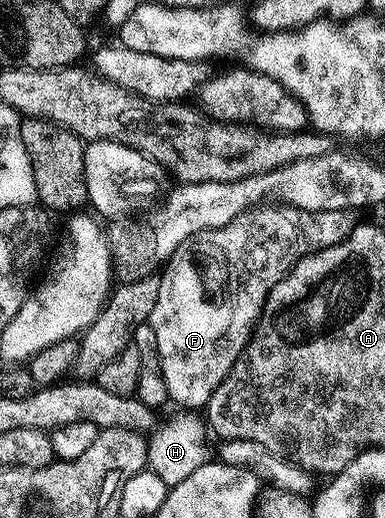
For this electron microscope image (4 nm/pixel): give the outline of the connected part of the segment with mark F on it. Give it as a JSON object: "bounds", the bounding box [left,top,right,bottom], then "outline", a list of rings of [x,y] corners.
{"bounds":[148,207,343,409],"outline":[[[291,207],[287,211],[261,211],[261,215],[253,215],[253,219],[235,217],[229,224],[222,228],[213,228],[210,231],[200,232],[181,247],[175,249],[174,253],[164,264],[165,271],[160,272],[161,284],[159,285],[158,300],[154,309],[148,317],[149,326],[155,329],[155,341],[157,342],[157,359],[161,362],[161,379],[165,382],[165,393],[170,400],[174,399],[181,409],[201,409],[208,404],[209,398],[215,393],[215,389],[227,377],[231,365],[241,355],[241,350],[251,338],[251,332],[258,322],[261,309],[265,306],[265,299],[269,291],[277,282],[285,278],[289,271],[303,257],[315,254],[322,247],[329,247],[342,238],[343,231],[337,227],[328,227],[325,223],[320,223],[318,216],[309,211],[298,211]]]}

